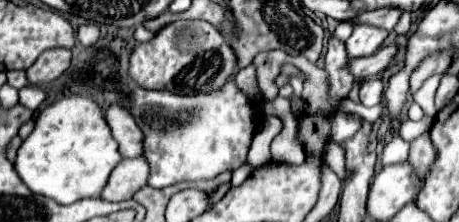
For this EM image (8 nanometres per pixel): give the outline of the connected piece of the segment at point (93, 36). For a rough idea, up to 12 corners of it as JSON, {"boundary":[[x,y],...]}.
{"boundary":[[89,22],[78,29],[78,39],[86,47],[100,37],[97,23]]}

